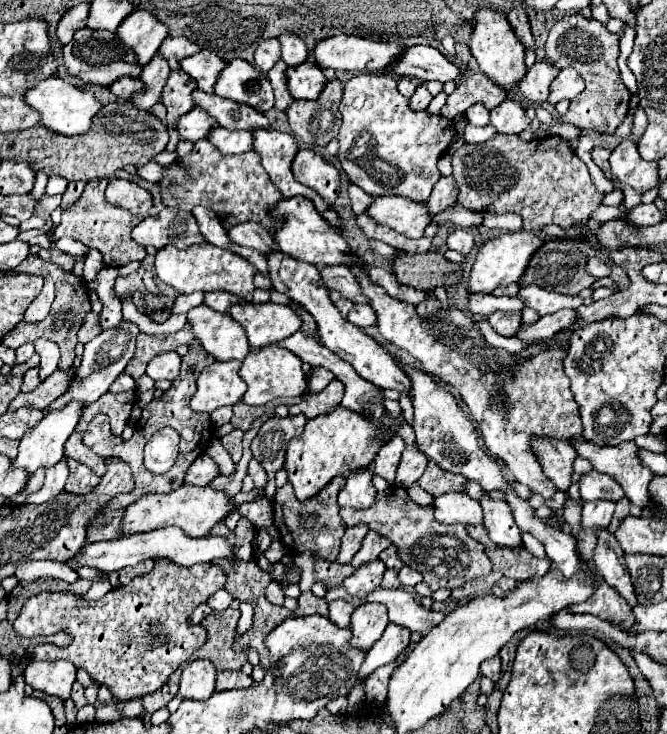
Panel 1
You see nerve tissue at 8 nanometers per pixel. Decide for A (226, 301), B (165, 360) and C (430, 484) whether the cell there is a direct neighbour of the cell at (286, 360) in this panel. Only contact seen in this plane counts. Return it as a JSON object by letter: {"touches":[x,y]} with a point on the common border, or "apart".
{"A":"apart","B":"apart","C":"apart"}

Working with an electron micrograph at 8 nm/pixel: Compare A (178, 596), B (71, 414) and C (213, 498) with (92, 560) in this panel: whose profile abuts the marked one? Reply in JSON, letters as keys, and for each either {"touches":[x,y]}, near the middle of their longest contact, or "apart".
{"A":{"touches":[182,565]},"B":"apart","C":{"touches":[143,532]}}

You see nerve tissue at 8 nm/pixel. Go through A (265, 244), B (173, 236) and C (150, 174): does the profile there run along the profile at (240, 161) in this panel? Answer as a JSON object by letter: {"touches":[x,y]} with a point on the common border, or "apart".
{"A":{"touches":[250,220]},"B":{"touches":[178,209]},"C":{"touches":[163,174]}}

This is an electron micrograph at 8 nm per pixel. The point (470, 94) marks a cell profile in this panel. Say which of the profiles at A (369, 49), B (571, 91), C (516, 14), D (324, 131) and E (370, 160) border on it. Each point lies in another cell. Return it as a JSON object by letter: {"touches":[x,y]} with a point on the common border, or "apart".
{"A":"apart","B":"apart","C":"apart","D":"apart","E":{"touches":[445,117]}}

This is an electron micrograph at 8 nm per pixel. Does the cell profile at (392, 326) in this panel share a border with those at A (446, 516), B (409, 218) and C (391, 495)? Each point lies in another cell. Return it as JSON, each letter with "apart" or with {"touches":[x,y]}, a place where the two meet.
{"A":"apart","B":"apart","C":"apart"}

